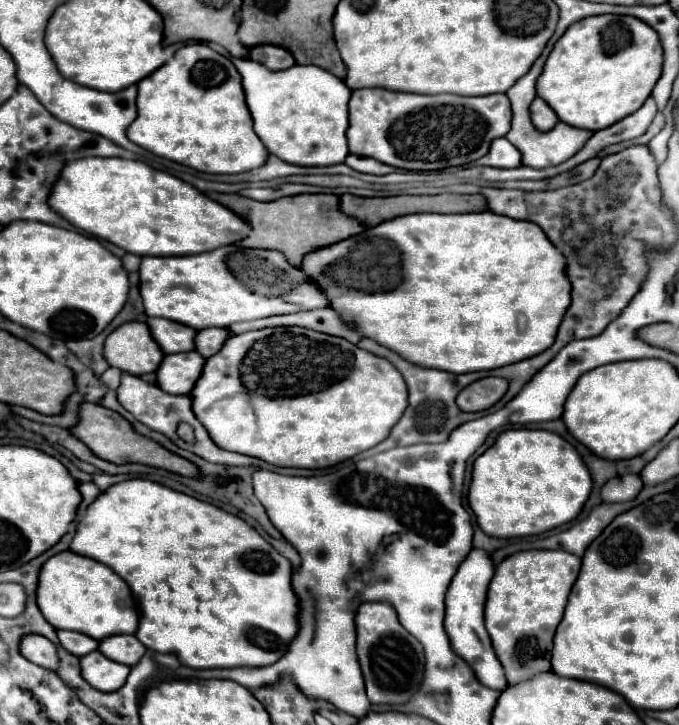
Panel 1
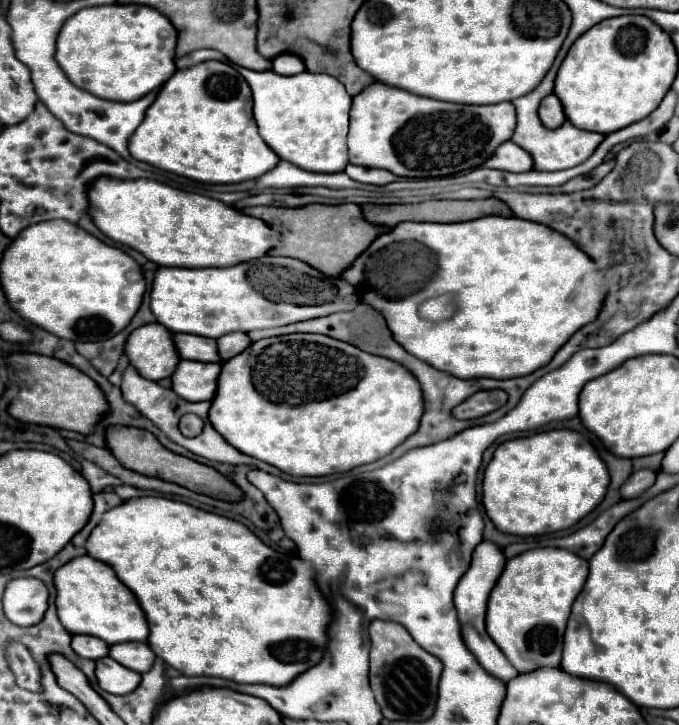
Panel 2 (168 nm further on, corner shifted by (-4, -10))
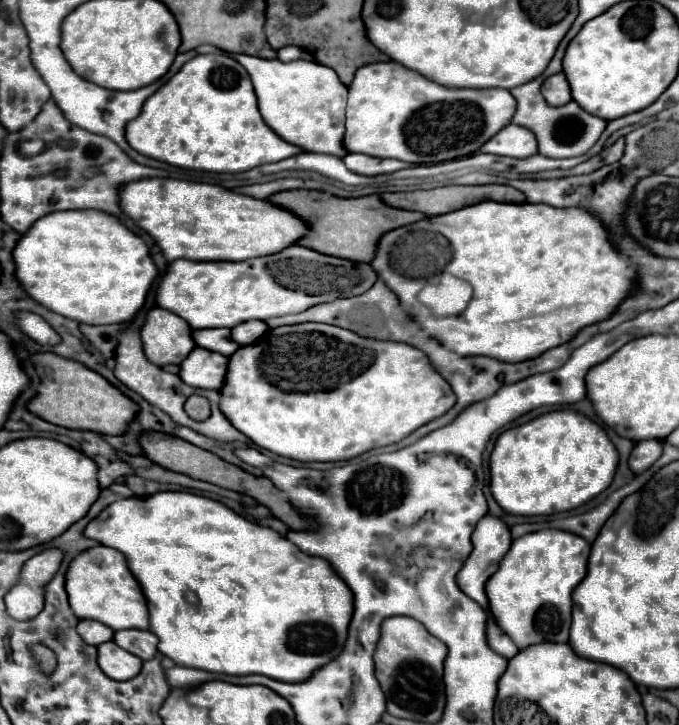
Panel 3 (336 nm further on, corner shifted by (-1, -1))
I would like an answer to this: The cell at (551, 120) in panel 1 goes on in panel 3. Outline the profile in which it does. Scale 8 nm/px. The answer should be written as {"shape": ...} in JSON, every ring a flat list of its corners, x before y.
{"shape":[[556,73,556,75,552,75,552,77,548,77,544,81,544,85,542,85,542,97,552,107,566,105,572,99,570,97,570,87,568,87,568,81,566,81,564,73]]}

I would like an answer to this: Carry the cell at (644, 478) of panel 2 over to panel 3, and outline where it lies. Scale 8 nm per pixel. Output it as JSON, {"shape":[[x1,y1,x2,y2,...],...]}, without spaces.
{"shape":[[656,439,650,441,642,441,636,443,636,447,632,449,632,455,628,459,628,465,632,469,634,475,640,475,642,471,646,471,658,457,662,455,662,445]]}

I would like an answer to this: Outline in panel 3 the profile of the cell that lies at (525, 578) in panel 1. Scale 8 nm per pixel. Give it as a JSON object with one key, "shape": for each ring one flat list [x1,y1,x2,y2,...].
{"shape":[[556,529,530,533,512,543,498,571,488,579,486,595,498,627,518,649,538,643,568,643,572,589,586,575,588,553,588,541]]}

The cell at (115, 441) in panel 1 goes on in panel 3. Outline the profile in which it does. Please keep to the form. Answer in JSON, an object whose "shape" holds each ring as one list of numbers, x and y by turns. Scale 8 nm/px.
{"shape":[[144,431,140,437,138,437,138,445,140,449,144,451,144,455,154,461,156,465,168,469,168,471,176,471,176,473,184,473,192,479,200,479,200,481,208,481,212,485,218,485,218,487,224,487,224,489,230,489,230,491,238,491,238,493,244,493,252,499,256,499,258,503,266,505,276,519,280,519,282,523,286,523,290,529,312,529,314,523,306,517,302,517,300,513,296,513,292,509,292,505,280,495,280,491,264,477,254,477,246,471,242,471,240,467,232,465,232,463,226,463,222,461,220,457,216,457,214,453,208,453,196,445,190,445,178,437,172,437,172,435,166,435,166,433,158,433,158,431]]}

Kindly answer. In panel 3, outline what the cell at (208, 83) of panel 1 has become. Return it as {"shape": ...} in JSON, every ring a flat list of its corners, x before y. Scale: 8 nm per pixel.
{"shape":[[196,55,168,81,164,83,144,105,142,113,126,125,126,141,138,153,170,163,182,169,210,171,210,173,242,173,264,163,276,163,286,157,300,153,296,145,282,141,272,129,264,123,258,107,252,81,246,69,228,55]]}

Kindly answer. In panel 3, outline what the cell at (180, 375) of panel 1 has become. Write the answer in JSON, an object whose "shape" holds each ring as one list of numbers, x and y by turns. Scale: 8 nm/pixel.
{"shape":[[194,347,190,357,180,363,180,379,198,389,220,389,226,377,228,357]]}

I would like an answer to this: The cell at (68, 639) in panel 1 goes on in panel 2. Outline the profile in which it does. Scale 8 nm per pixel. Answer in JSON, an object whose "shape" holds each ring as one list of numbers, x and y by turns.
{"shape":[[87,634,73,636,71,646,77,654,81,654,83,658,89,658,89,660,99,660,99,658,105,658,109,654,107,642,101,642,101,638,93,638,93,636,87,636]]}

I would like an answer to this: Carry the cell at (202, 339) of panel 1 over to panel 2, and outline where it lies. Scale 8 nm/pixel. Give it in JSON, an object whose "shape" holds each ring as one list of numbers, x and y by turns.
{"shape":[[241,332,225,334,225,338,217,340,217,350,223,360,229,360,229,358,241,354,249,344,251,344,251,338,247,334,241,334]]}

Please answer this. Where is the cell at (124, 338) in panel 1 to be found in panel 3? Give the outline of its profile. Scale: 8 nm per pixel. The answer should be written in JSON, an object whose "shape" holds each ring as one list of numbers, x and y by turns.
{"shape":[[160,307,150,309,140,329,146,359,158,367,180,365,196,347,194,341,190,341,190,333,190,325,174,317,174,313]]}

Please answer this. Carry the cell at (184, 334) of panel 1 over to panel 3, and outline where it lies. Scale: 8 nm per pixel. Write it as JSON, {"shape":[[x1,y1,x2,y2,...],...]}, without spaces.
{"shape":[[196,329,196,331,192,331,192,339,198,347,216,351,226,357,238,349,238,345,234,345,234,341,230,341,230,329]]}

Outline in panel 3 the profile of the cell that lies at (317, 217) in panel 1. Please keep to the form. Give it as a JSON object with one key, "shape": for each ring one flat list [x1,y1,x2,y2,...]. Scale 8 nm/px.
{"shape":[[296,189,296,191,274,193,266,201,294,213,296,217,300,217,308,225,308,233,296,241,298,245,310,247,310,249,324,253,324,255,350,259,356,263,372,261,374,245,378,243,378,237,382,233,396,229,396,227,402,227,402,225,410,225,410,223,426,217,424,213,388,207,380,201,378,195,368,195,368,197,358,197,358,199,340,199,340,197,332,197,328,193,322,193,322,191]]}

